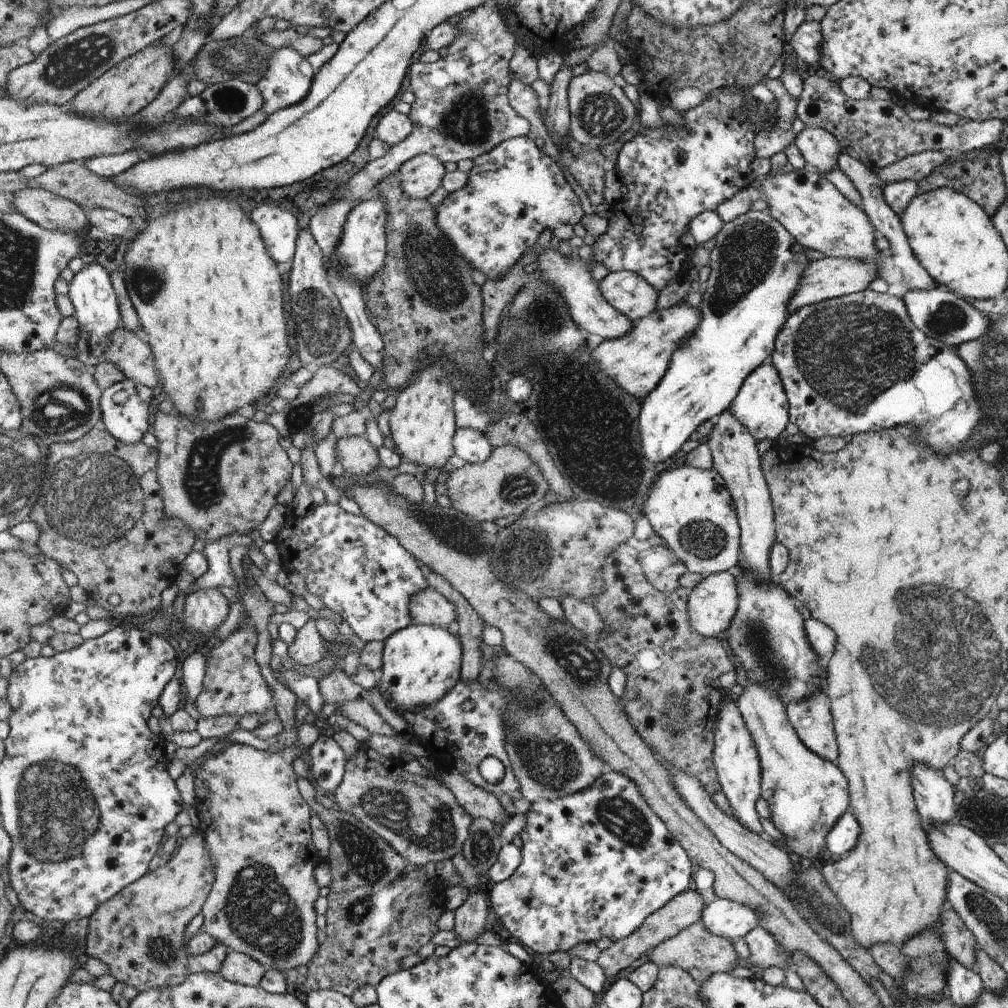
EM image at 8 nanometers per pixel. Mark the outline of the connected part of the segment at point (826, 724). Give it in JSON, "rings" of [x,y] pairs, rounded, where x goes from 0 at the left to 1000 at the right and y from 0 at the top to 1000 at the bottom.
{"rings":[[[815,683],[811,684],[801,694],[780,701],[784,718],[800,742],[827,757],[833,748],[833,739],[830,737],[825,696]]]}

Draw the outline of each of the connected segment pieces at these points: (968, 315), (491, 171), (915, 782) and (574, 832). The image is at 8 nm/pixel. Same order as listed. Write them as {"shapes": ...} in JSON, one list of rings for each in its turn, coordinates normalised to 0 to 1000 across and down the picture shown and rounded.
{"shapes":[[[[937,284],[924,287],[900,288],[894,297],[898,299],[901,311],[909,325],[923,335],[934,337],[947,345],[954,340],[971,336],[981,324],[982,314],[978,314],[967,307],[958,297],[942,290]]],[[[512,136],[501,139],[481,154],[473,155],[463,172],[462,185],[444,191],[439,201],[433,204],[434,222],[448,240],[452,250],[484,277],[496,277],[504,273],[505,268],[520,254],[520,250],[532,244],[532,238],[540,228],[549,230],[555,224],[569,224],[579,214],[575,196],[571,190],[567,190],[554,163],[548,161],[544,154],[540,155],[527,138]]],[[[911,757],[903,770],[910,806],[915,815],[921,820],[925,816],[944,815],[949,808],[946,781],[938,774],[936,765]]],[[[602,763],[587,780],[581,781],[580,784],[573,785],[571,788],[562,789],[550,794],[533,793],[521,807],[521,812],[522,819],[514,827],[519,835],[517,839],[518,853],[512,865],[505,872],[489,877],[484,893],[486,900],[490,902],[493,913],[498,915],[498,919],[506,925],[506,929],[512,931],[515,937],[527,946],[541,949],[552,943],[563,945],[573,936],[578,938],[591,936],[595,931],[605,931],[608,935],[620,932],[622,929],[627,928],[629,924],[632,924],[648,905],[659,900],[677,883],[683,882],[685,871],[687,871],[686,851],[683,851],[683,846],[680,841],[677,841],[675,834],[672,834],[665,827],[665,824],[661,821],[660,814],[657,814],[656,811],[641,796],[635,783],[620,768],[610,767]]]]}

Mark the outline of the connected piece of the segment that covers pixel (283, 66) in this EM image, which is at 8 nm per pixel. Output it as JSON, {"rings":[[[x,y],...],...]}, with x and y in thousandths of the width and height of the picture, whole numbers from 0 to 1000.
{"rings":[[[278,47],[269,52],[266,67],[255,81],[255,88],[261,95],[260,109],[264,113],[282,109],[299,101],[307,93],[312,79],[312,68],[305,57],[290,47]]]}

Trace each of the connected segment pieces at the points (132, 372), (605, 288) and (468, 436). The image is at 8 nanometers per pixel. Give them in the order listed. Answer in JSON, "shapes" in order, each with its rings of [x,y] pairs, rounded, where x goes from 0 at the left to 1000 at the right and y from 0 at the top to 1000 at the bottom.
{"shapes":[[[[123,323],[116,325],[108,337],[107,347],[99,357],[113,360],[125,376],[158,388],[160,375],[156,369],[152,348],[138,330]]],[[[609,269],[594,282],[596,293],[626,318],[639,316],[652,308],[653,288],[633,271]]],[[[456,424],[449,433],[451,450],[463,459],[480,458],[490,446],[485,435],[476,428]]]]}

